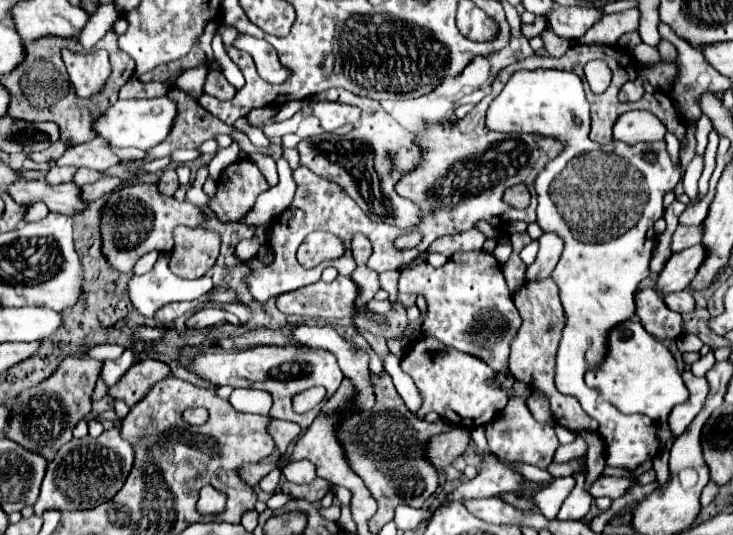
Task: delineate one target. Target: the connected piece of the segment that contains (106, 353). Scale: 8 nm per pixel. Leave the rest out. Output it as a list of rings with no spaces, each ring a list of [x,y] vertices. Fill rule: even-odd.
[[[99,344],[99,346],[93,346],[87,352],[87,356],[89,358],[97,358],[97,360],[109,360],[109,358],[115,360],[115,358],[121,356],[121,352],[123,352],[121,346],[115,346],[115,344]]]

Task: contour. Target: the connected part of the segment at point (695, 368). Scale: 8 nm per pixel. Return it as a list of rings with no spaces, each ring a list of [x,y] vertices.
[[[711,350],[691,365],[691,371],[695,376],[705,377],[705,374],[713,367],[716,362],[713,351]]]

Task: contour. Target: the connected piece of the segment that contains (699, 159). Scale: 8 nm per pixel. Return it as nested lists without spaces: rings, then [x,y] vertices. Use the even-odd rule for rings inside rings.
[[[695,156],[691,160],[691,164],[687,166],[685,170],[685,176],[683,176],[683,186],[685,186],[685,192],[689,198],[695,198],[697,196],[697,182],[699,182],[699,176],[703,172],[703,156]]]

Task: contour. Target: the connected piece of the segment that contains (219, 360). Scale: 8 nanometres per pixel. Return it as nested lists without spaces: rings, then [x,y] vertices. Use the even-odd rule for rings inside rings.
[[[259,346],[259,348],[249,348],[249,350],[243,350],[243,352],[225,352],[225,350],[217,350],[217,352],[205,352],[205,354],[199,354],[195,356],[193,364],[189,366],[191,372],[199,374],[201,378],[205,378],[207,382],[211,384],[217,384],[217,386],[233,386],[233,388],[257,388],[257,390],[265,390],[273,396],[273,410],[271,410],[271,416],[273,418],[279,418],[279,420],[289,420],[289,422],[295,422],[299,424],[303,430],[313,422],[313,418],[321,412],[321,408],[325,406],[325,400],[329,400],[335,390],[339,388],[339,384],[343,382],[343,372],[339,370],[339,364],[335,360],[335,356],[331,356],[331,352],[323,350],[323,348],[309,348],[309,346]],[[311,386],[325,386],[327,388],[327,396],[325,400],[315,406],[313,410],[305,412],[305,416],[299,416],[293,412],[291,408],[291,398],[297,394],[297,392],[303,392]]]

